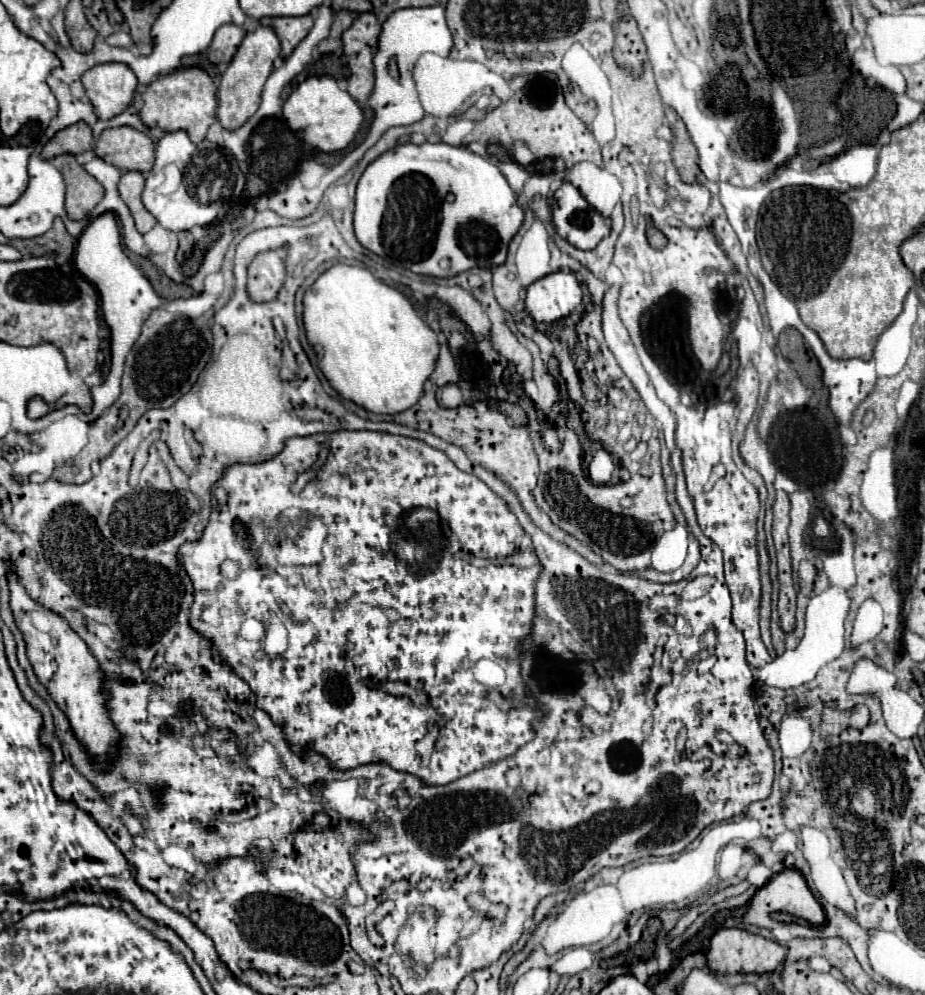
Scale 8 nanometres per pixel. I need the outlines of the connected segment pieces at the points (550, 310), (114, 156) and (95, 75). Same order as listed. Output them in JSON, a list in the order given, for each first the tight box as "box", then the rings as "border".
[{"box":[526,272,582,322],"border":[[[554,272],[528,286],[526,312],[536,322],[556,322],[582,304],[582,284],[574,272]]]},{"box":[94,126,154,172],"border":[[[120,126],[100,134],[94,154],[122,172],[148,172],[154,164],[154,144],[142,132]]]},{"box":[82,62,138,120],"border":[[[110,62],[90,68],[82,76],[82,84],[94,106],[94,114],[102,120],[110,120],[132,102],[138,82],[128,66]]]}]

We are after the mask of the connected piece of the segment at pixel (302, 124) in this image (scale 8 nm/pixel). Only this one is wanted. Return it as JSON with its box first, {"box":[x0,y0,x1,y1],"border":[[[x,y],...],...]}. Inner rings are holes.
{"box":[282,76,362,152],"border":[[[330,76],[308,78],[304,80],[284,102],[282,114],[290,126],[290,130],[302,138],[306,144],[322,150],[322,152],[338,152],[344,150],[356,136],[362,124],[362,110],[350,98],[346,90],[340,90],[336,80]]]}

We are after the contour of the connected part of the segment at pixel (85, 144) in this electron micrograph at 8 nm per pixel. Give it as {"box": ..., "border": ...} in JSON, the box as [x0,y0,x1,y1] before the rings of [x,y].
{"box":[40,122,92,160],"border":[[[84,122],[72,124],[60,130],[40,152],[42,160],[50,160],[60,154],[80,154],[92,148],[92,132]]]}

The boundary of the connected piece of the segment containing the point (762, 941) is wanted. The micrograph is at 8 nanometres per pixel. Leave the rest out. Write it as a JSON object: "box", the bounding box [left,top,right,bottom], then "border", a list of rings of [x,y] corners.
{"box":[708,928,788,974],"border":[[[722,928],[710,940],[708,968],[716,974],[746,974],[746,972],[768,974],[768,972],[774,972],[784,962],[786,952],[788,948],[780,946],[774,940],[750,934],[740,928]]]}

